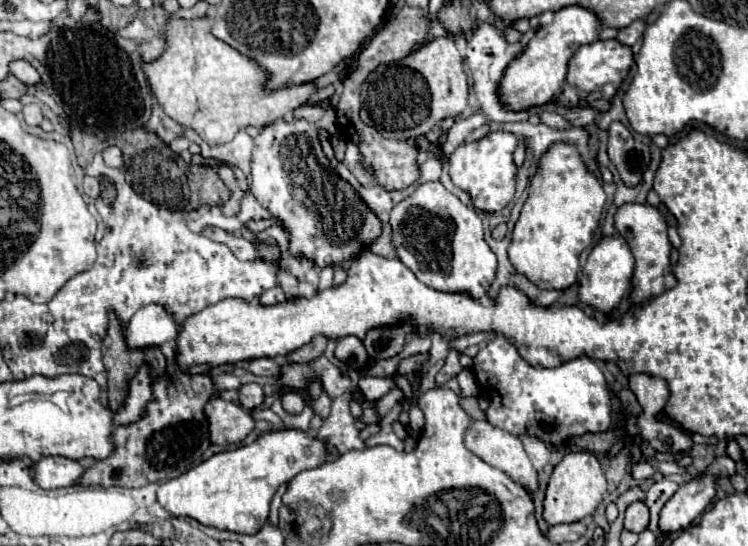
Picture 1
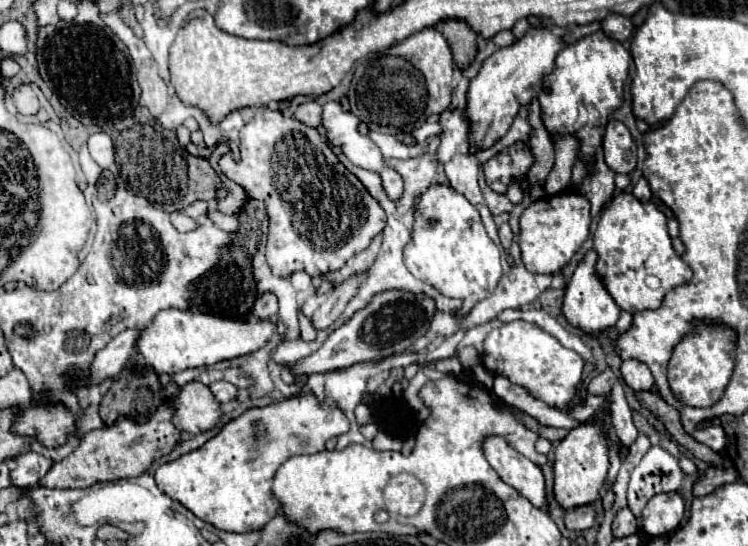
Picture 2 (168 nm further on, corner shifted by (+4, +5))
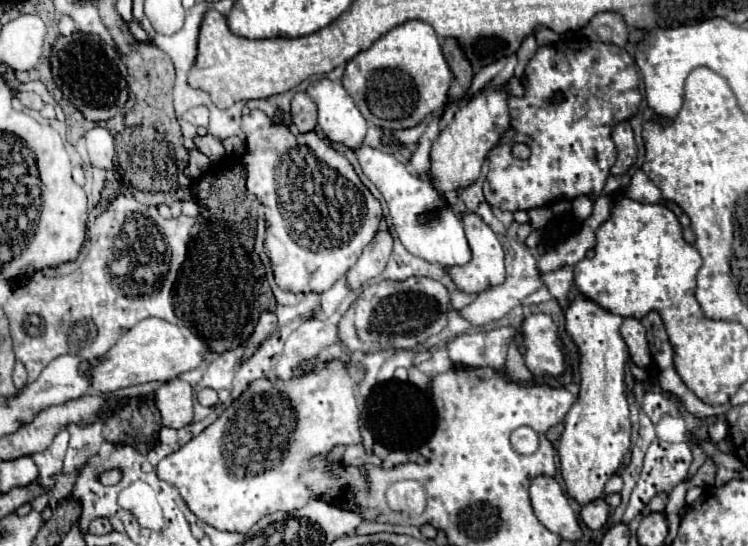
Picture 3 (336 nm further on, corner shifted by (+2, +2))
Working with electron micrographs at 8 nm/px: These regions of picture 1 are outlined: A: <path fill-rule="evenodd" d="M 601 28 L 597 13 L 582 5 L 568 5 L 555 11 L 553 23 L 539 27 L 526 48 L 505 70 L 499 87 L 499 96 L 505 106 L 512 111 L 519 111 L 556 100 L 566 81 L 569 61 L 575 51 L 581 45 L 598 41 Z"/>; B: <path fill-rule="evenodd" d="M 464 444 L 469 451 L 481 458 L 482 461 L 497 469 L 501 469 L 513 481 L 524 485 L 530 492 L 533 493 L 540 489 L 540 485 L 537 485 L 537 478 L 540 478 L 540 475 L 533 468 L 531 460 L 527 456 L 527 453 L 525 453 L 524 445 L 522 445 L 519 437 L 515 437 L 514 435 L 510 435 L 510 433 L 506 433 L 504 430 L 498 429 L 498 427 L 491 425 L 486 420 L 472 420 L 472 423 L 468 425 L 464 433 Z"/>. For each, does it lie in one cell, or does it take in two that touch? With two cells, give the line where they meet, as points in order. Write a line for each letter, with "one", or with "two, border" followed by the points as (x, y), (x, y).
A: one
B: one

